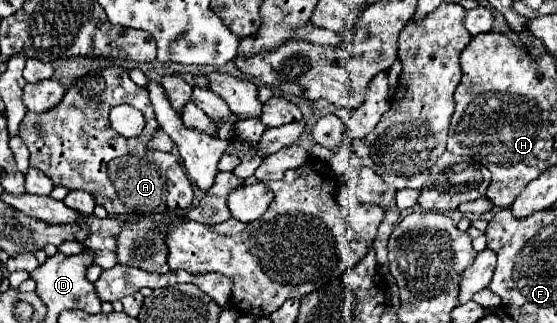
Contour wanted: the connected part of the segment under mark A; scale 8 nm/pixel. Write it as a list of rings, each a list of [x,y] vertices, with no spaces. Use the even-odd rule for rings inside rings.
[[[107,66],[101,68],[97,74],[89,74],[89,76],[81,76],[61,98],[61,104],[57,104],[57,108],[43,112],[41,116],[35,114],[35,124],[39,124],[45,132],[43,140],[31,140],[31,112],[25,114],[25,120],[21,122],[21,132],[19,136],[23,138],[25,146],[31,152],[31,160],[29,164],[33,168],[43,170],[51,182],[55,186],[65,186],[69,190],[87,190],[95,196],[95,202],[99,206],[103,206],[111,216],[117,214],[167,214],[173,210],[181,210],[187,208],[193,200],[193,190],[191,190],[191,182],[187,178],[187,174],[183,172],[185,168],[181,166],[181,160],[173,154],[163,154],[159,150],[149,150],[149,140],[153,138],[153,134],[157,132],[159,124],[155,120],[147,90],[137,86],[131,78],[129,72],[121,66]],[[117,104],[131,104],[133,108],[139,108],[145,114],[147,126],[143,130],[143,134],[139,138],[125,138],[121,134],[117,134],[115,130],[111,130],[109,126],[109,110]]]

